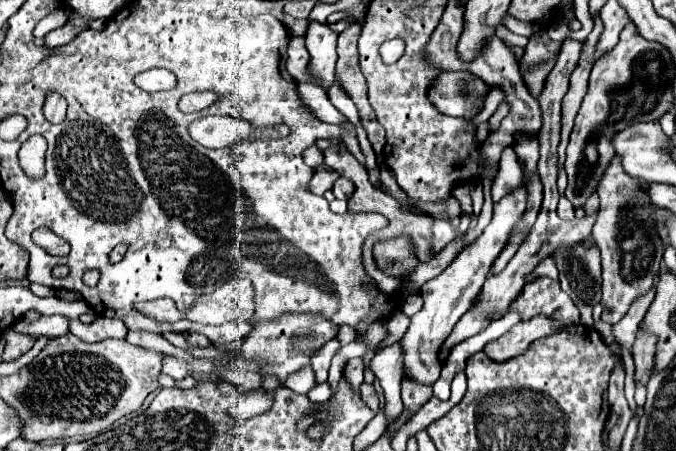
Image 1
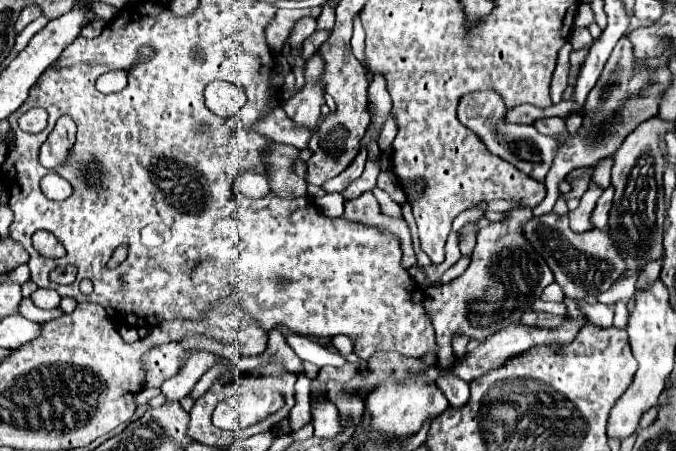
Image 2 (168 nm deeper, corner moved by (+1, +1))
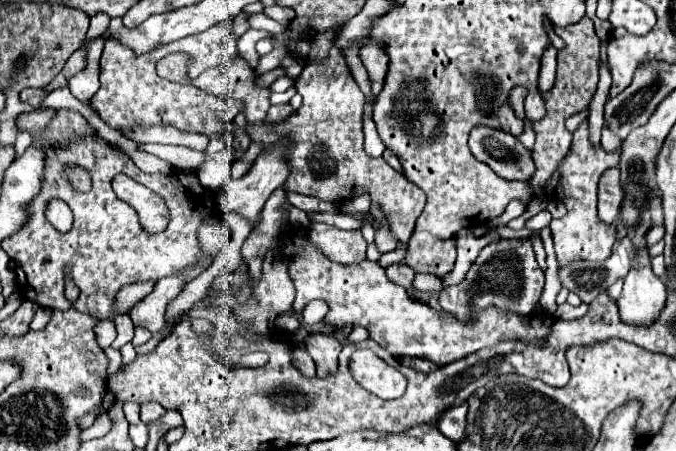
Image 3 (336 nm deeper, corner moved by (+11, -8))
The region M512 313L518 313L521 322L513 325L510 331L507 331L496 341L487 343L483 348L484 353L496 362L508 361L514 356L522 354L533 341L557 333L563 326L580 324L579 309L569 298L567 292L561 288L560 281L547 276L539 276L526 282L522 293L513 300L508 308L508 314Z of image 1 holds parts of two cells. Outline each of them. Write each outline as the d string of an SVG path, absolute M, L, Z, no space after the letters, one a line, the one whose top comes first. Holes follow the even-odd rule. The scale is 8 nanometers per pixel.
M547 276L526 282L522 293L508 308L508 314L512 313L518 313L521 321L544 316L565 327L580 324L579 309L561 288L560 281Z
M538 316L529 321L521 321L511 327L510 331L503 334L496 341L487 343L483 348L491 360L504 362L525 352L533 341L557 333L562 329L558 321Z

